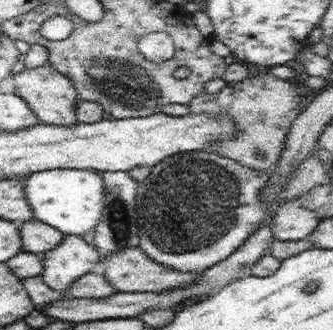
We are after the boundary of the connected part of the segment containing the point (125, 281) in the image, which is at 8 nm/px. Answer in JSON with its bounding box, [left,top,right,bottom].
[101,246,202,292]

